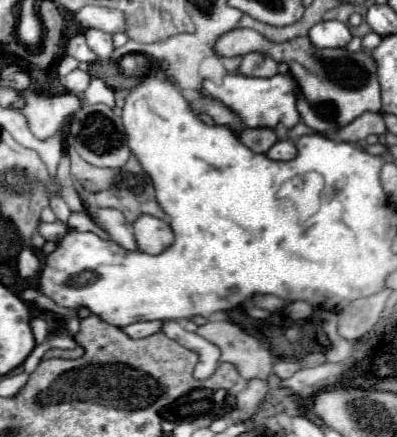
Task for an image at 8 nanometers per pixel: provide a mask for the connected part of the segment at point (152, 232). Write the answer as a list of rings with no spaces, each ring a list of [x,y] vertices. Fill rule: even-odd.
[[[141,215],[133,223],[133,233],[139,249],[149,255],[159,255],[173,243],[173,233],[169,223],[155,219],[151,215]]]

